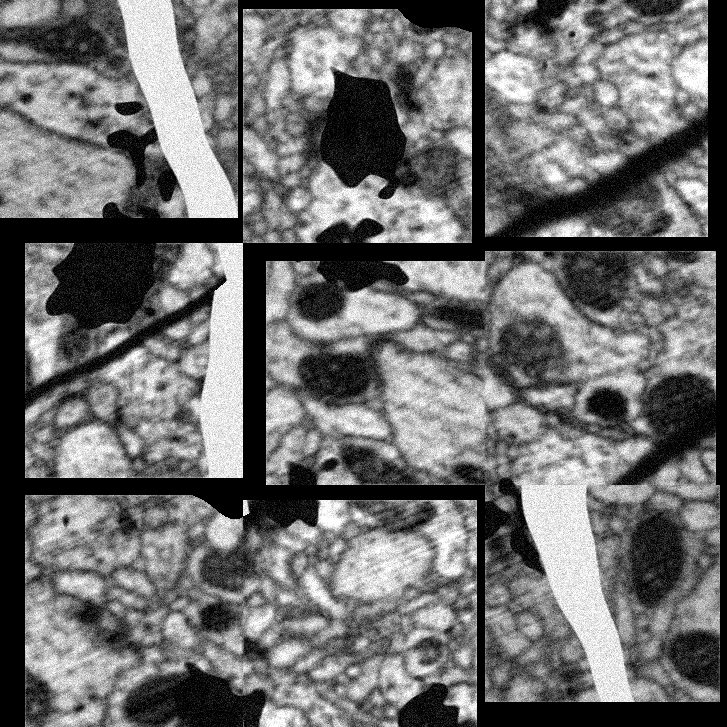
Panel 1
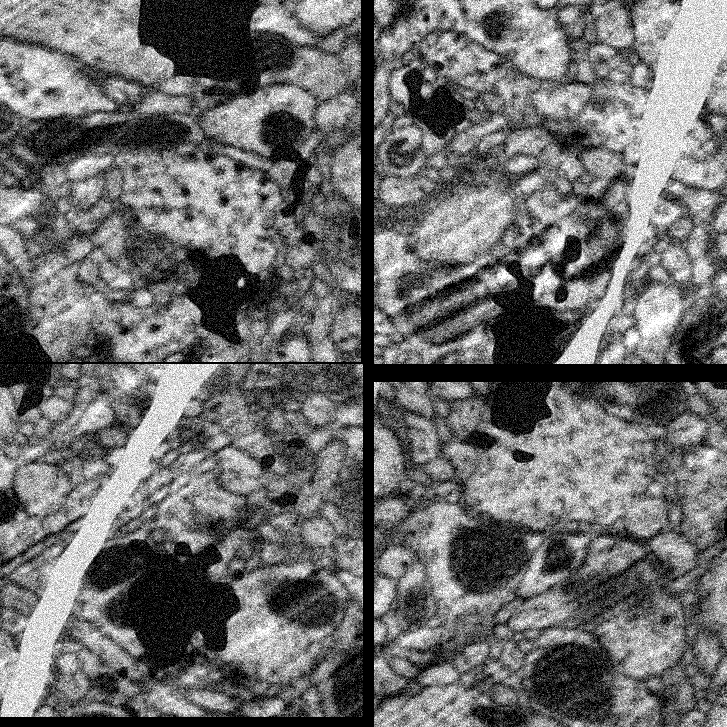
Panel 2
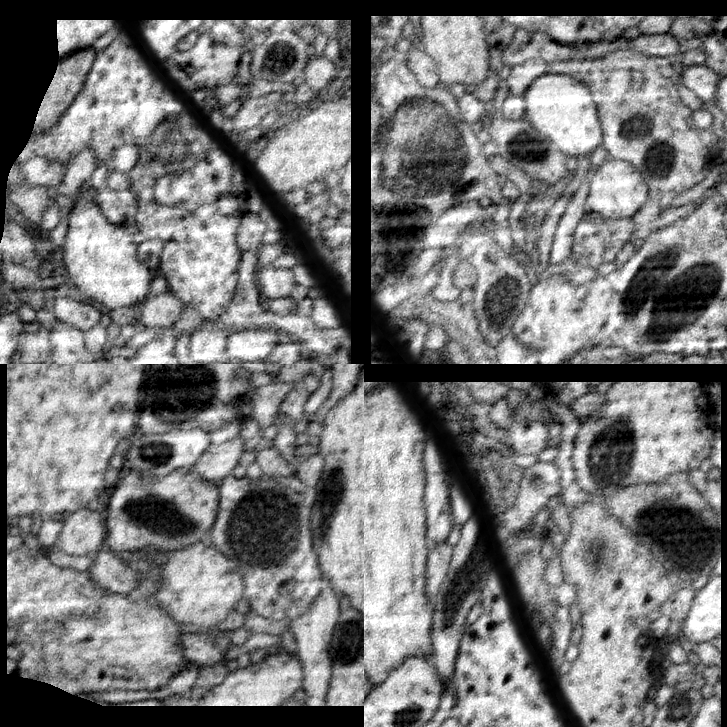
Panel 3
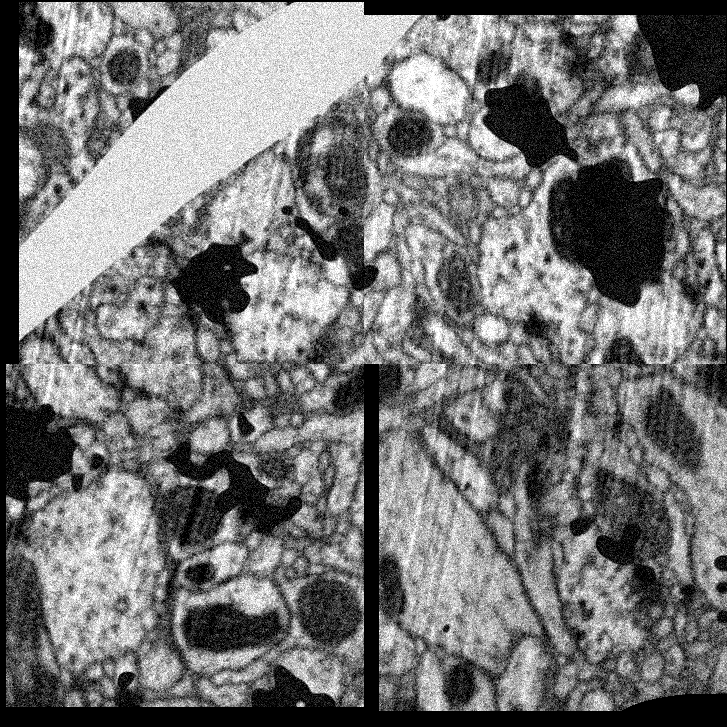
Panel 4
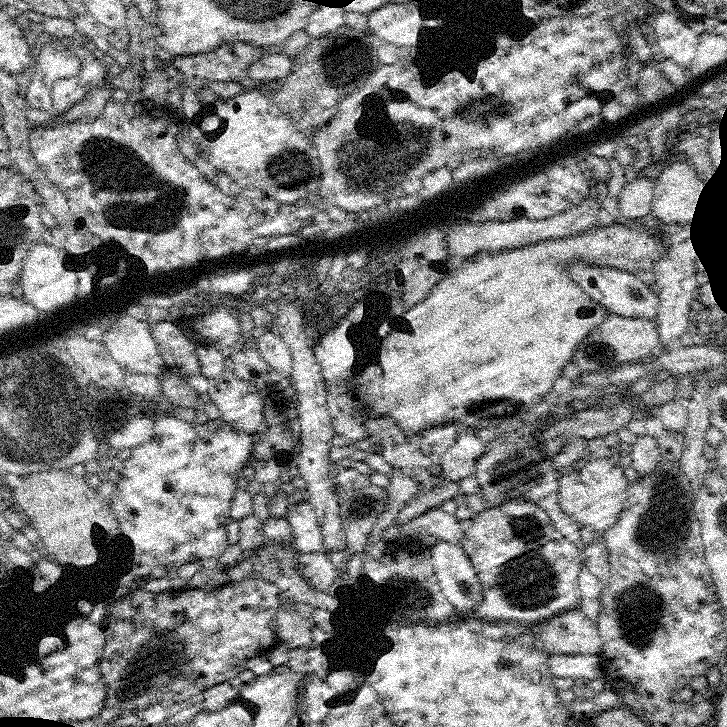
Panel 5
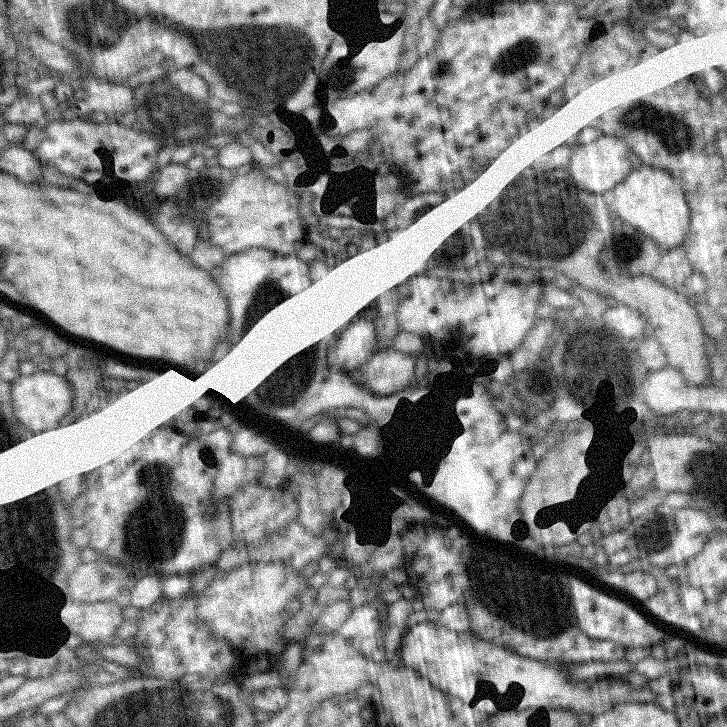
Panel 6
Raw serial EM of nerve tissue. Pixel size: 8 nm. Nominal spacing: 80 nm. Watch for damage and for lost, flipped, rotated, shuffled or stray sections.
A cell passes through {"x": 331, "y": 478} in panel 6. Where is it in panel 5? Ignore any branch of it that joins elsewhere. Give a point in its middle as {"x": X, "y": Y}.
{"x": 316, "y": 431}

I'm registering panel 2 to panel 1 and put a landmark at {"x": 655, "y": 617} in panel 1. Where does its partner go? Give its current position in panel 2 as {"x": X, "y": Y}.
{"x": 352, "y": 633}

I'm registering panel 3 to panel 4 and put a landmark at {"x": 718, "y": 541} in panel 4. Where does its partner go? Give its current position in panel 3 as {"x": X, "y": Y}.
{"x": 588, "y": 684}

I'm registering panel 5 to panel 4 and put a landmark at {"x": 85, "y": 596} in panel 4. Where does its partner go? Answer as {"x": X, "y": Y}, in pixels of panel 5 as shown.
{"x": 496, "y": 699}

